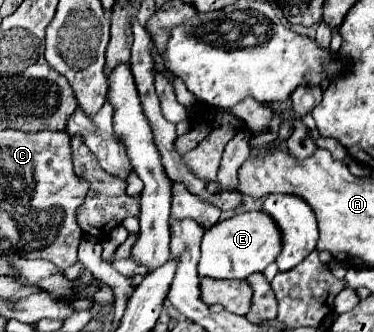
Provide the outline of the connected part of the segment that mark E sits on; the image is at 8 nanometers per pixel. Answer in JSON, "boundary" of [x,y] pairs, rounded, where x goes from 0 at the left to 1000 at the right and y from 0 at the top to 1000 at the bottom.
{"boundary":[[[650,639],[607,663],[580,669],[570,687],[548,693],[537,729],[532,831],[537,837],[628,837],[650,843],[682,819],[703,819],[751,759],[751,699],[730,675],[725,651],[709,639]]]}

